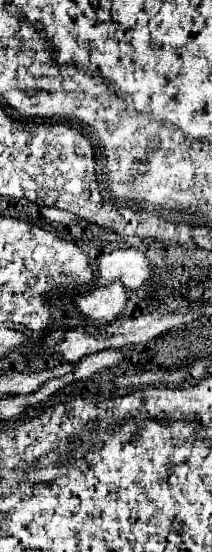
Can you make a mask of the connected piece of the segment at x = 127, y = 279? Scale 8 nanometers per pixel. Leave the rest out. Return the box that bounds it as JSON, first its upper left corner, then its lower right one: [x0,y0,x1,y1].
[94,248,154,290]

